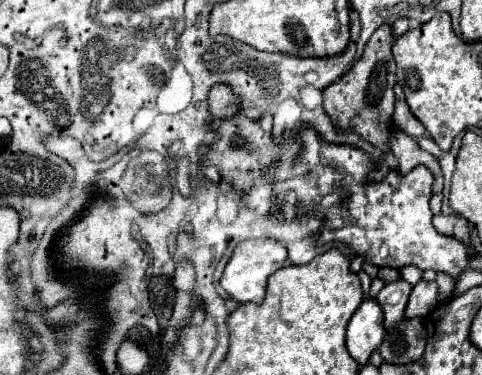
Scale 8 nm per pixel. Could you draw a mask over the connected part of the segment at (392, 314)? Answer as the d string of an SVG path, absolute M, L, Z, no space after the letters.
M406 280L390 282L390 284L386 284L386 286L380 290L380 294L378 294L376 300L378 300L378 304L380 304L382 310L384 310L386 330L390 330L392 326L396 326L396 324L404 318L404 308L406 308L410 290L412 290L412 286L410 286Z

